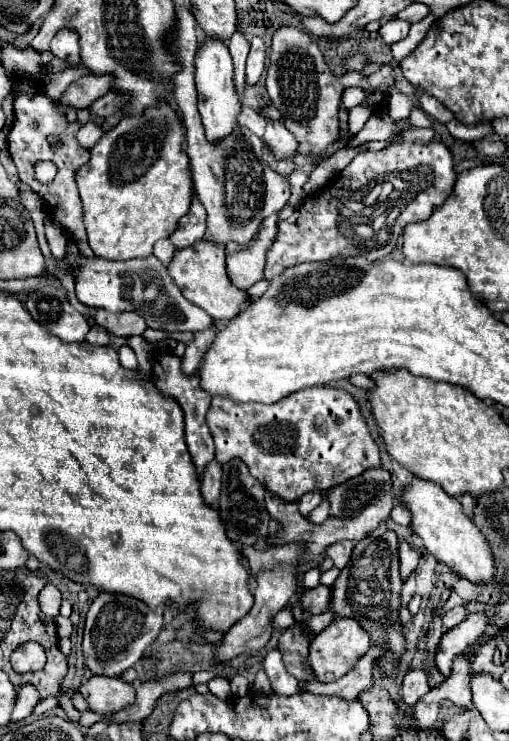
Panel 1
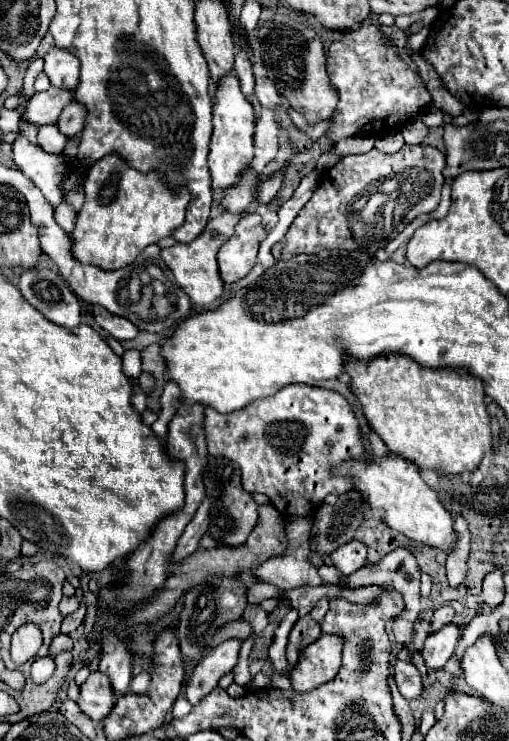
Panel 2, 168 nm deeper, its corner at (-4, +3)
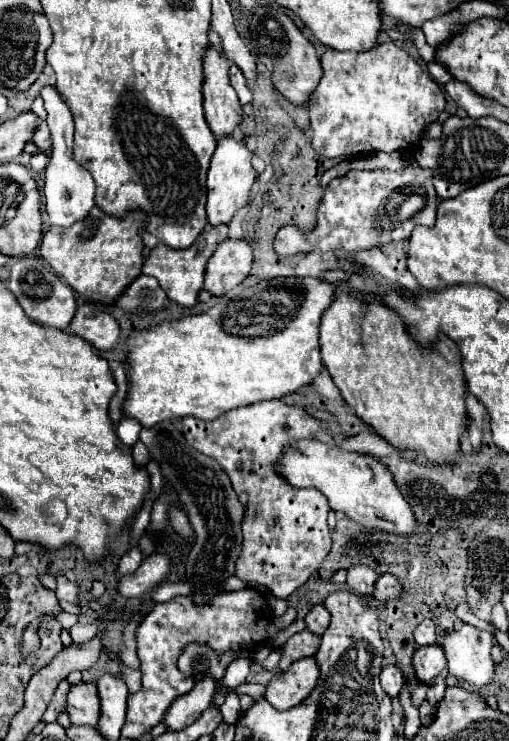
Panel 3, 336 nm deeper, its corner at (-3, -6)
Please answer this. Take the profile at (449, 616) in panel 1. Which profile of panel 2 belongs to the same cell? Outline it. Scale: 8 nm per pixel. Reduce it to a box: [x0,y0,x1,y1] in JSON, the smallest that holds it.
[431,606,455,630]

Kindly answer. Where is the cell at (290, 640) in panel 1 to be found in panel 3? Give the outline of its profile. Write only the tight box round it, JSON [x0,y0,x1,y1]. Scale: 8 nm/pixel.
[280,631,320,671]

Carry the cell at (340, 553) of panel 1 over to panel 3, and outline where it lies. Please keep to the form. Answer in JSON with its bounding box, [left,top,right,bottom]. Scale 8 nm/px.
[346,565,378,597]

